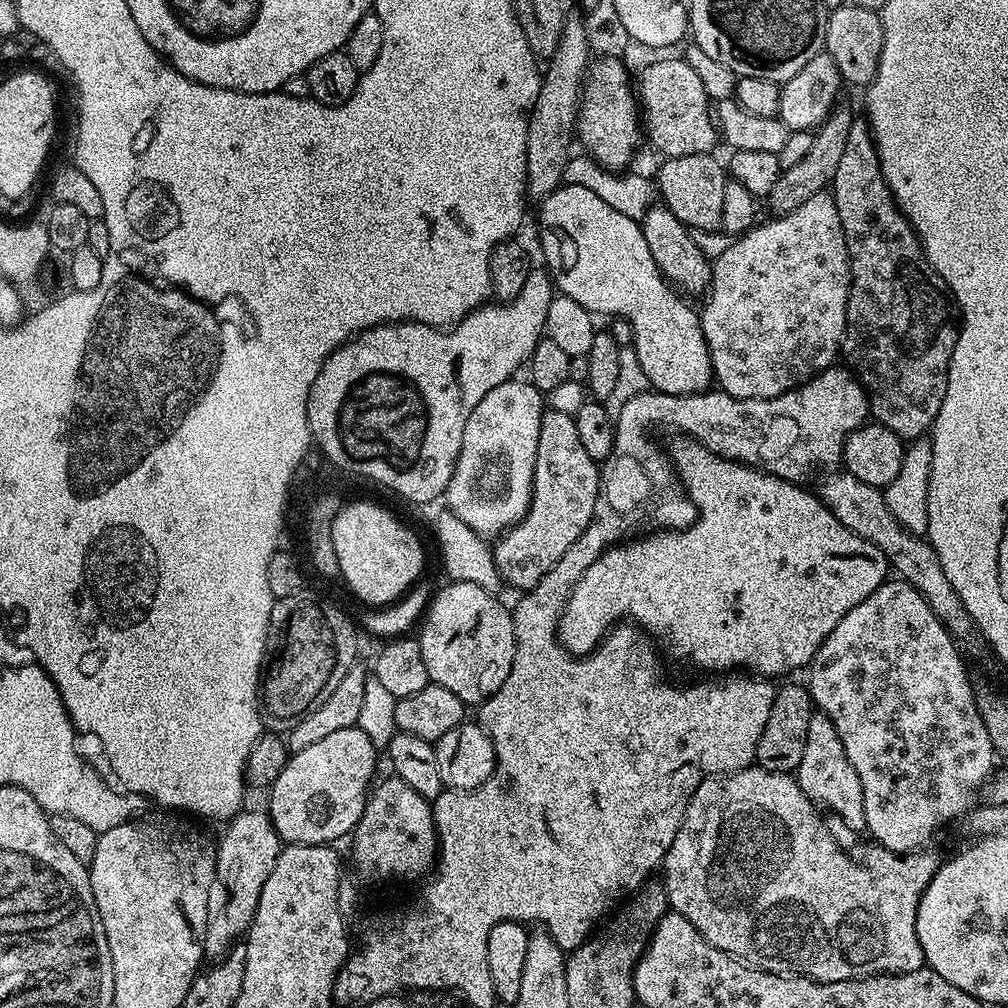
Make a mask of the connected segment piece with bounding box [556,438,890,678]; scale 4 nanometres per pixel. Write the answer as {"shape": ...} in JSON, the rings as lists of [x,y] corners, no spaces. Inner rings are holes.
{"shape":[[[676,439],[680,440],[673,442],[670,459],[686,495],[696,507],[695,522],[687,528],[656,530],[651,534],[629,539],[627,543],[621,542],[607,548],[582,574],[582,578],[578,578],[568,599],[564,601],[560,622],[556,625],[558,643],[574,656],[586,656],[608,635],[613,626],[628,621],[643,628],[659,643],[661,640],[668,647],[670,655],[688,656],[694,667],[705,668],[708,671],[705,673],[708,674],[724,674],[729,670],[754,670],[757,677],[777,678],[776,676],[784,676],[787,672],[796,672],[799,668],[800,671],[807,669],[824,639],[834,630],[834,626],[838,626],[838,622],[842,622],[842,618],[846,618],[848,611],[858,606],[858,602],[870,598],[870,594],[874,594],[874,590],[878,590],[878,586],[882,586],[885,580],[889,579],[890,565],[884,552],[876,544],[866,542],[866,538],[858,538],[858,534],[846,530],[846,526],[842,526],[842,522],[838,522],[838,518],[834,518],[832,511],[820,501],[819,495],[812,493],[811,496],[806,489],[800,488],[804,486],[799,483],[761,472],[758,468],[741,464],[739,460],[727,460],[725,456],[714,454],[697,440]]]}

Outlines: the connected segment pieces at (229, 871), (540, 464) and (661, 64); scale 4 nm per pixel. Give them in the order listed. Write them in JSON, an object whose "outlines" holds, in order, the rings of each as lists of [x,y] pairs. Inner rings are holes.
{"outlines":[[[[256,808],[241,810],[227,821],[224,837],[218,840],[216,850],[216,873],[214,882],[210,882],[210,898],[206,898],[206,934],[204,935],[204,960],[215,962],[224,959],[229,950],[247,933],[252,924],[254,914],[258,910],[258,898],[262,898],[262,886],[266,886],[266,878],[270,878],[270,870],[274,870],[274,862],[278,862],[282,851],[282,841],[274,830],[272,817],[267,811]]],[[[545,411],[538,430],[532,501],[522,519],[503,533],[492,548],[501,581],[519,590],[533,588],[546,570],[550,570],[550,566],[570,550],[578,534],[590,526],[599,493],[600,468],[582,447],[573,413]]],[[[687,59],[656,60],[653,64],[646,65],[640,72],[640,84],[638,80],[638,104],[642,109],[642,124],[646,129],[646,140],[661,152],[661,157],[711,153],[712,147],[718,144],[718,129],[713,105],[706,94],[706,86],[702,86],[702,78],[698,78],[694,66],[690,66]]]]}

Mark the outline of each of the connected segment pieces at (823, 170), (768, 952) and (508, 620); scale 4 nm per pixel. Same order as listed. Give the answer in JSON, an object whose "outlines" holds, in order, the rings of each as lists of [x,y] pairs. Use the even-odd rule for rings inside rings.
{"outlines":[[[[837,106],[832,113],[815,129],[810,150],[802,158],[802,162],[794,162],[794,166],[783,169],[774,182],[774,190],[766,198],[766,204],[772,214],[783,214],[798,210],[806,198],[814,198],[814,194],[825,191],[834,178],[834,170],[838,170],[838,162],[842,158],[842,150],[846,150],[846,142],[850,138],[850,126],[854,113],[848,108]]],[[[749,766],[741,772],[709,776],[707,780],[700,781],[692,797],[688,799],[688,809],[682,818],[678,834],[674,834],[674,842],[664,855],[662,883],[668,895],[669,909],[682,914],[682,918],[686,918],[686,922],[690,922],[690,926],[698,929],[702,938],[718,950],[735,956],[752,968],[761,968],[779,976],[809,976],[811,980],[842,982],[858,980],[861,976],[883,976],[890,972],[909,972],[925,967],[922,942],[918,942],[916,919],[922,894],[940,868],[942,856],[936,852],[924,851],[928,850],[899,853],[888,848],[872,846],[868,852],[868,864],[859,864],[848,857],[851,855],[840,848],[838,842],[830,838],[830,834],[826,834],[826,826],[817,805],[801,790],[795,775]]],[[[453,580],[445,588],[437,587],[428,602],[428,610],[422,617],[418,628],[418,639],[422,646],[422,658],[426,662],[428,679],[431,683],[458,694],[466,706],[479,706],[490,699],[506,682],[506,674],[514,666],[514,622],[509,605],[504,605],[493,593],[473,582]]]]}

